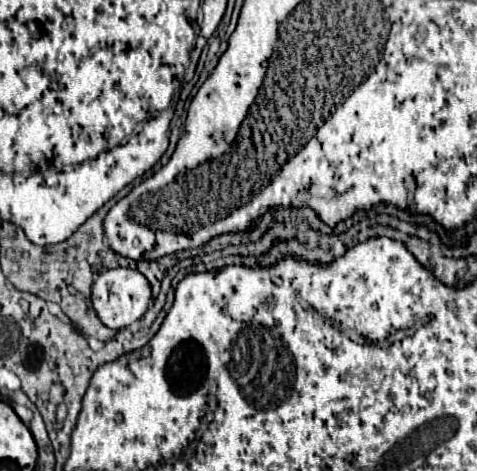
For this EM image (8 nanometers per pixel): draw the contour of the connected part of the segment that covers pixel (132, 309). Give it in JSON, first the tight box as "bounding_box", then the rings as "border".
{"bounding_box":[92,268,152,330],"border":[[[114,268],[104,272],[92,286],[92,304],[94,310],[98,312],[100,320],[112,328],[112,330],[120,330],[130,326],[132,322],[136,322],[138,318],[144,316],[144,312],[148,310],[152,298],[152,288],[150,282],[136,270],[128,270],[128,268]]]}

